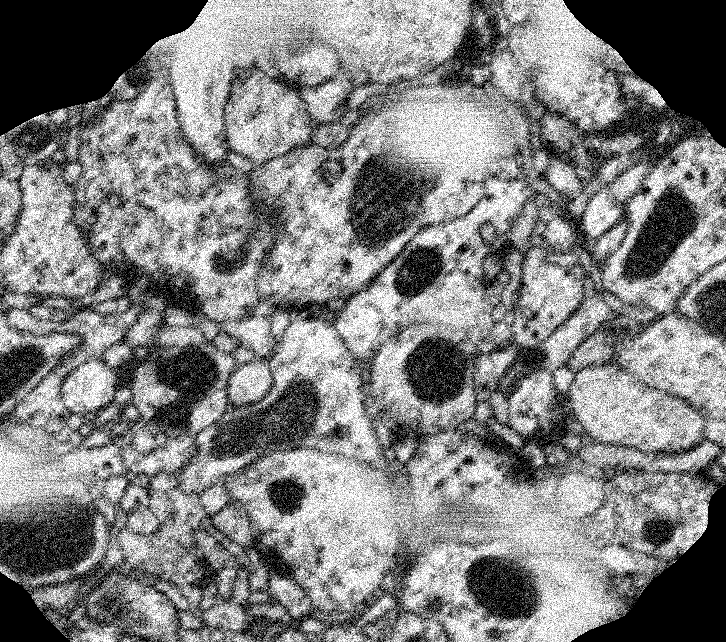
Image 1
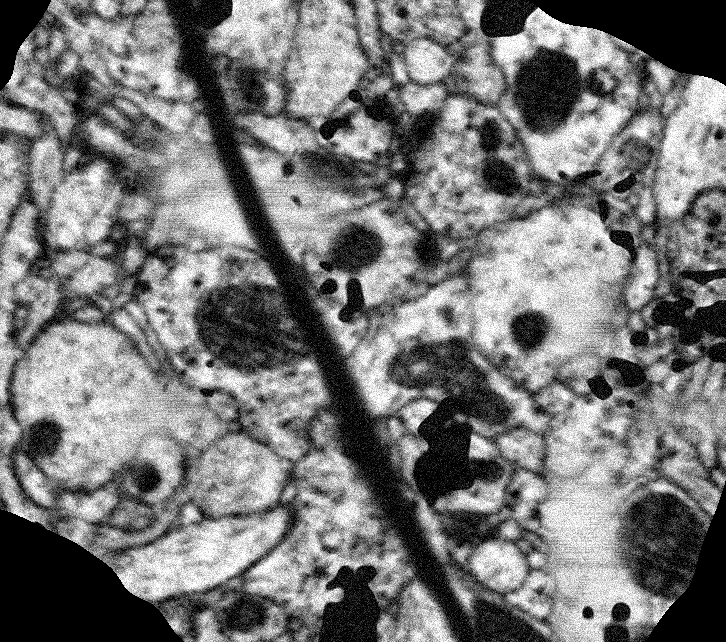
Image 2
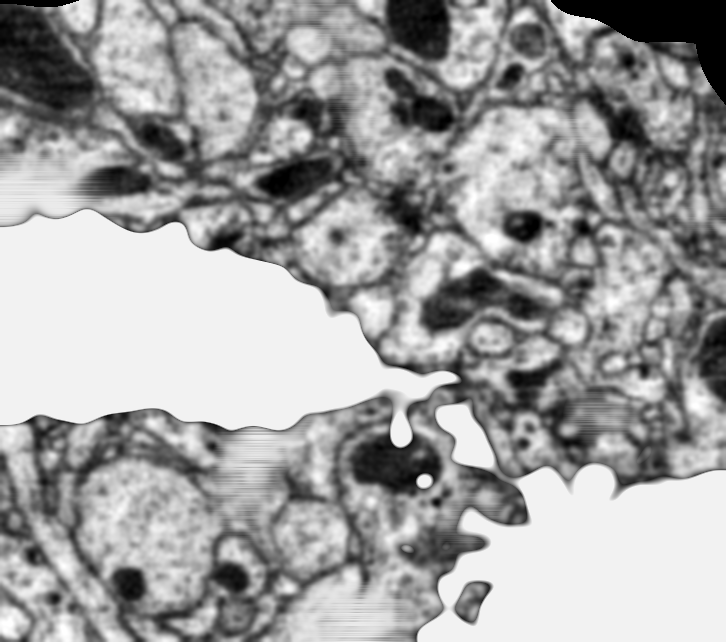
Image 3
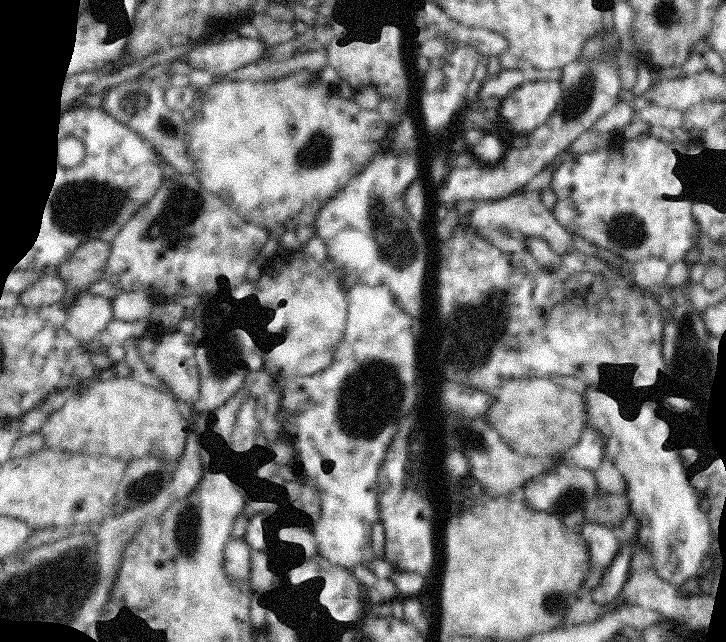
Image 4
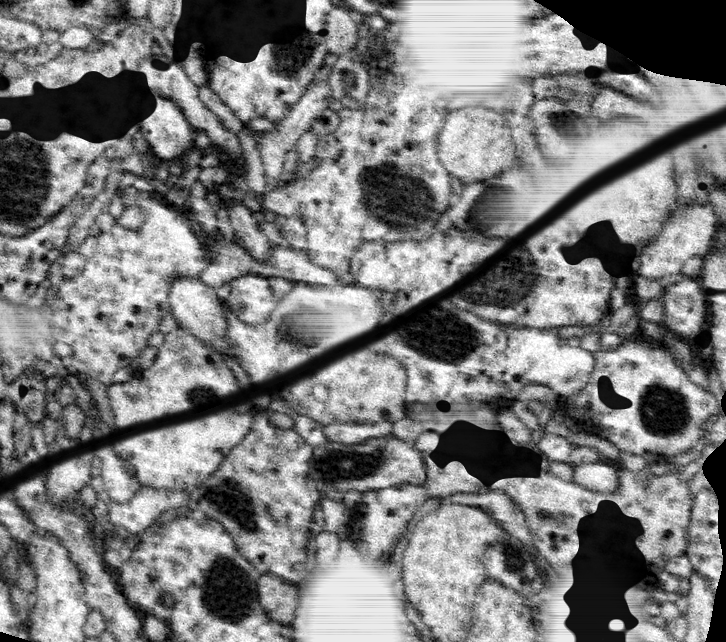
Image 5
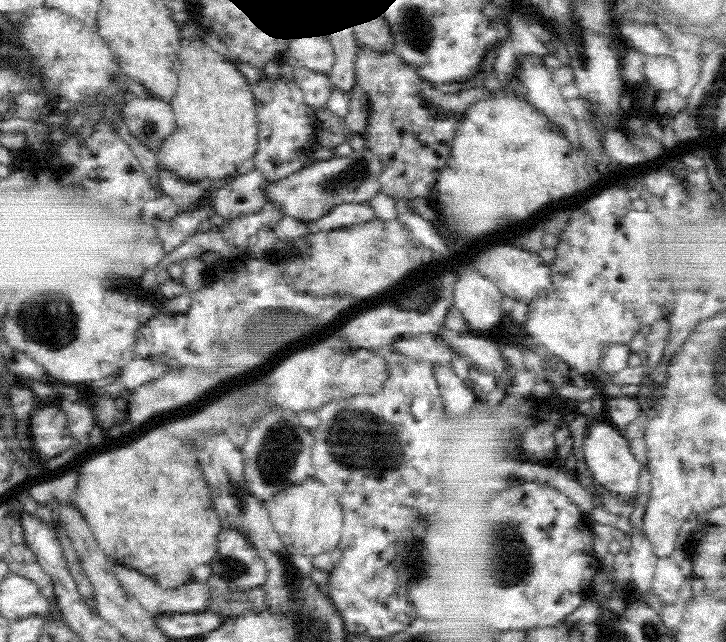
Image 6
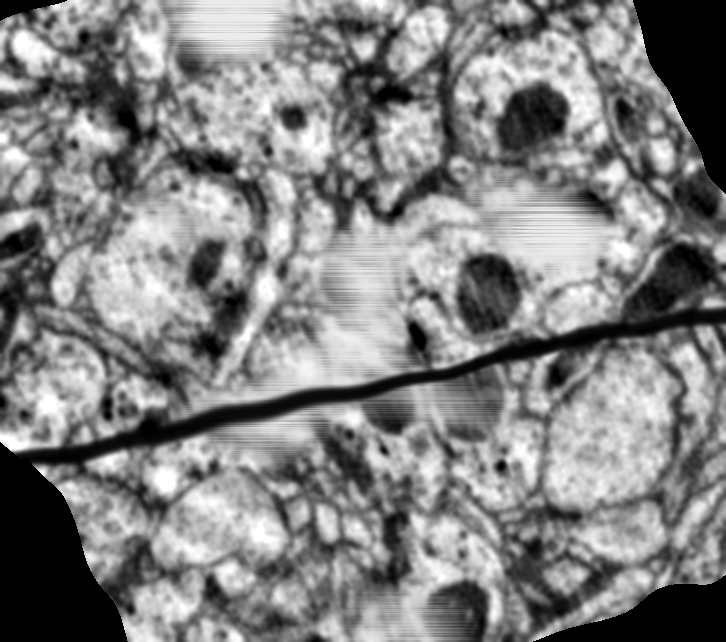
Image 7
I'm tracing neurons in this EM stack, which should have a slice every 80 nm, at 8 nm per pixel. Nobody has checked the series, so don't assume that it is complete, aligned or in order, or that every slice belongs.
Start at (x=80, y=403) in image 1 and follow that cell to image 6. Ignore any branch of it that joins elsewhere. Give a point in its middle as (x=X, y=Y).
(x=614, y=468)

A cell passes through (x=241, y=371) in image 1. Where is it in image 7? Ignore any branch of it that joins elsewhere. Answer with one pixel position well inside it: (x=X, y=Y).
(x=318, y=219)

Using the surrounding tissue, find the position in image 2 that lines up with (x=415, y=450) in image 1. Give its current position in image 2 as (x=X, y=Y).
(x=443, y=234)

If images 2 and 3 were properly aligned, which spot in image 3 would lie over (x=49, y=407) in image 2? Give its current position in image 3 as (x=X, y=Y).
(x=118, y=558)

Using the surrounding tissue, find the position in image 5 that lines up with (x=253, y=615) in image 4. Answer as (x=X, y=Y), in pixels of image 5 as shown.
(x=643, y=464)

